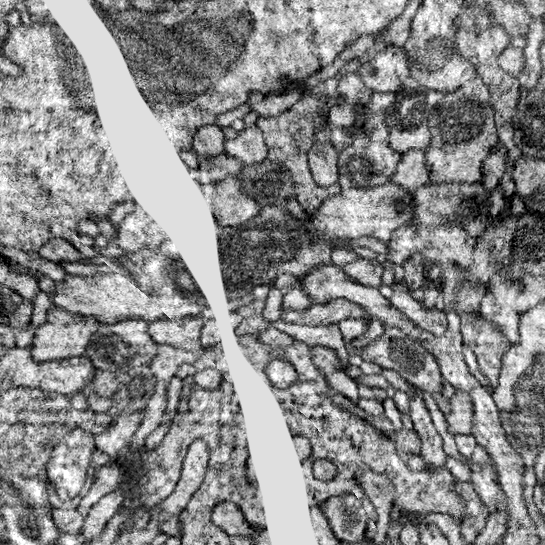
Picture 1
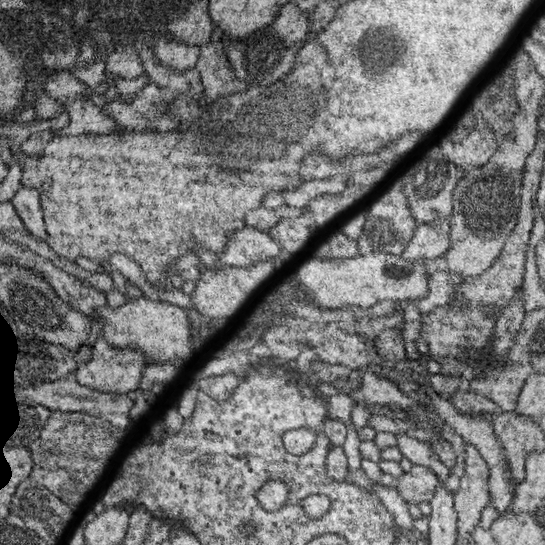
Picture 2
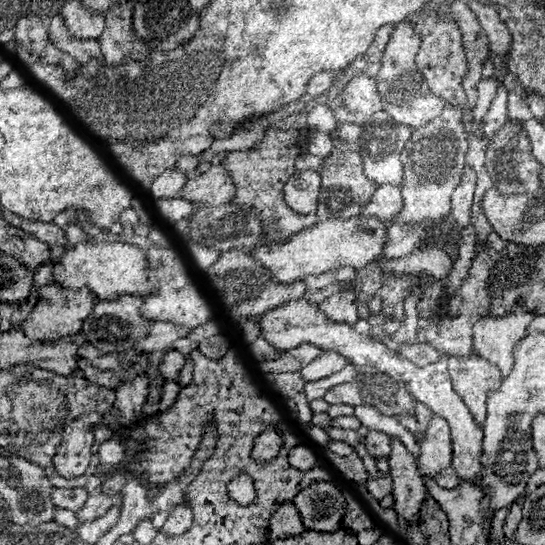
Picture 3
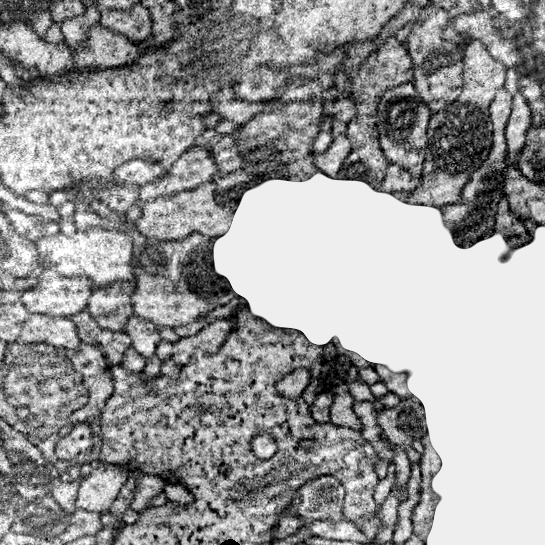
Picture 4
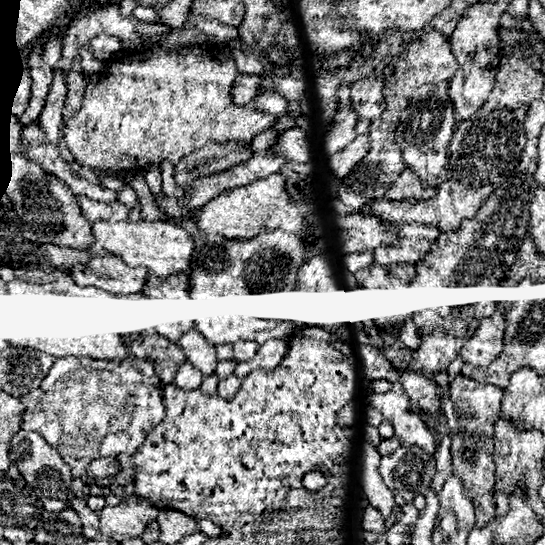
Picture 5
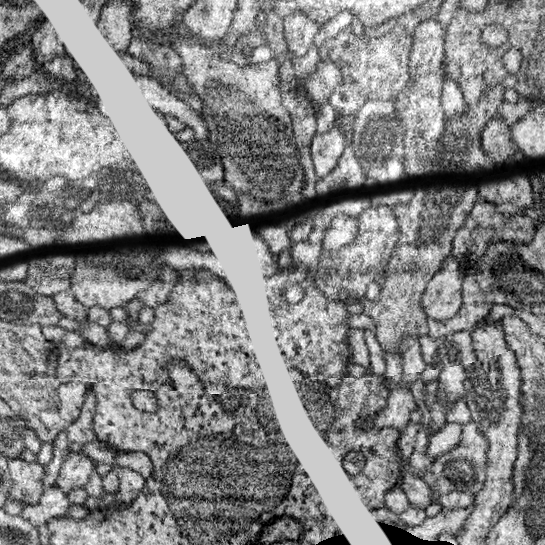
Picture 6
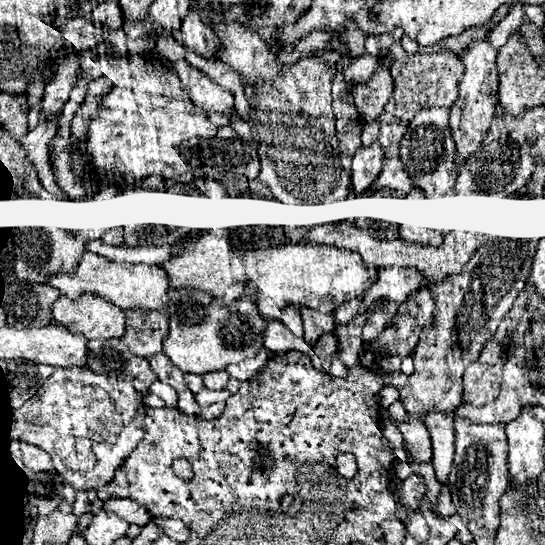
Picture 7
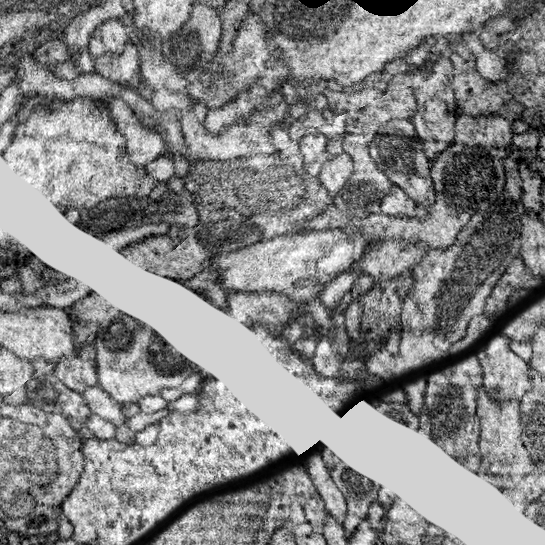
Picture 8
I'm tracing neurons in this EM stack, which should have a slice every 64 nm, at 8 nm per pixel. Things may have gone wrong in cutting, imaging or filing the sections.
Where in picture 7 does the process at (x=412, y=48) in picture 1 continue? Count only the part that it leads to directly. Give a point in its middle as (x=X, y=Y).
(x=470, y=120)

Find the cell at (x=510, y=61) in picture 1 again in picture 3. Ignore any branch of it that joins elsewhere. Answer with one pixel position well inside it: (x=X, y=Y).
(x=486, y=90)

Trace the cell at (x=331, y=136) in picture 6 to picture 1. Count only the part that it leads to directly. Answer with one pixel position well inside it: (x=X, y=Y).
(x=323, y=156)

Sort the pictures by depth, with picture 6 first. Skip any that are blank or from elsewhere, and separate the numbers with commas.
6, 7, 8, 5, 4, 2, 3, 1

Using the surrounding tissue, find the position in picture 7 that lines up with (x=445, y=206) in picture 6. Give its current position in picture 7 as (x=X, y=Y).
(x=491, y=296)

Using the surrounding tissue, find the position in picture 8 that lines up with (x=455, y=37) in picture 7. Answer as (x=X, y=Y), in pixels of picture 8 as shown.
(x=379, y=74)

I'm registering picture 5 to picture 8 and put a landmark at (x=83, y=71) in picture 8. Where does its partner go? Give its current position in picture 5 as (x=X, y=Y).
(x=183, y=22)

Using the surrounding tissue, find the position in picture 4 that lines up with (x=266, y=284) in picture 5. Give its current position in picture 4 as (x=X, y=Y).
(x=203, y=285)

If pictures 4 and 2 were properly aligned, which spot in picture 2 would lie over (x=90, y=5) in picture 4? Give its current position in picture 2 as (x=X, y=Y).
(x=146, y=69)

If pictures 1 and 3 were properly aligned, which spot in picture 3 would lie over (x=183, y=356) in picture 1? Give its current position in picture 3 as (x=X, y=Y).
(x=184, y=328)

